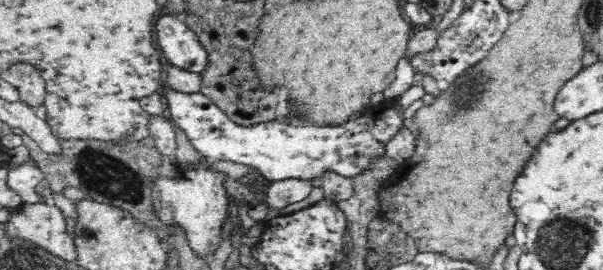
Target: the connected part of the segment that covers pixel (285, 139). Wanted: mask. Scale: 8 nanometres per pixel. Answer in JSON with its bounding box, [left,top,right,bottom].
[161,87,403,182]

